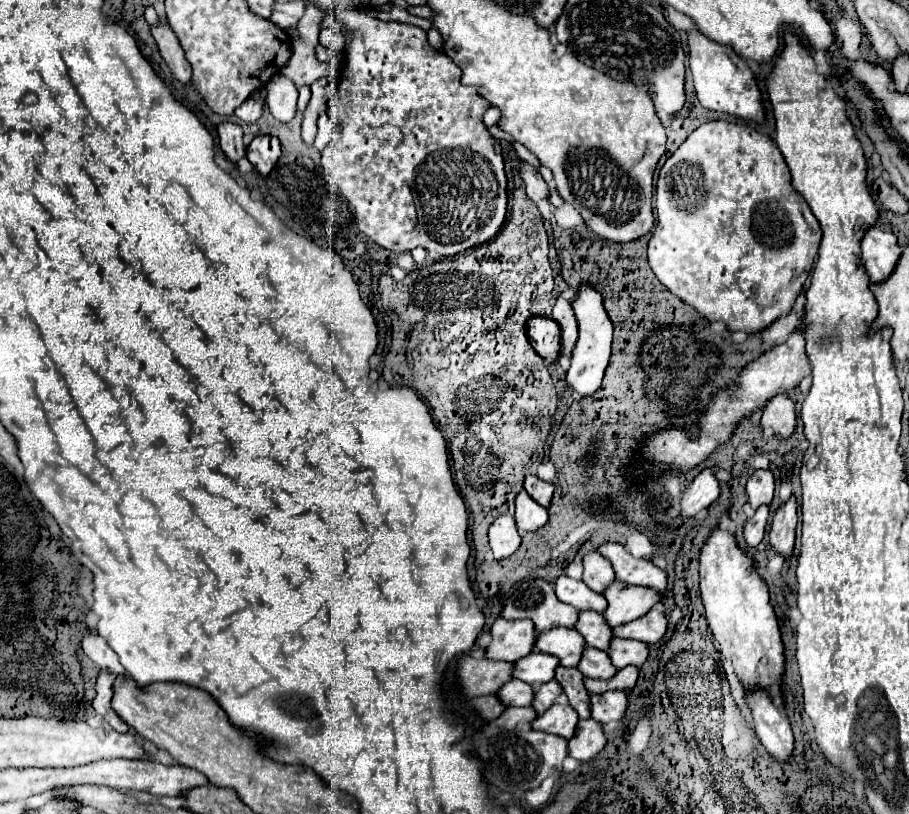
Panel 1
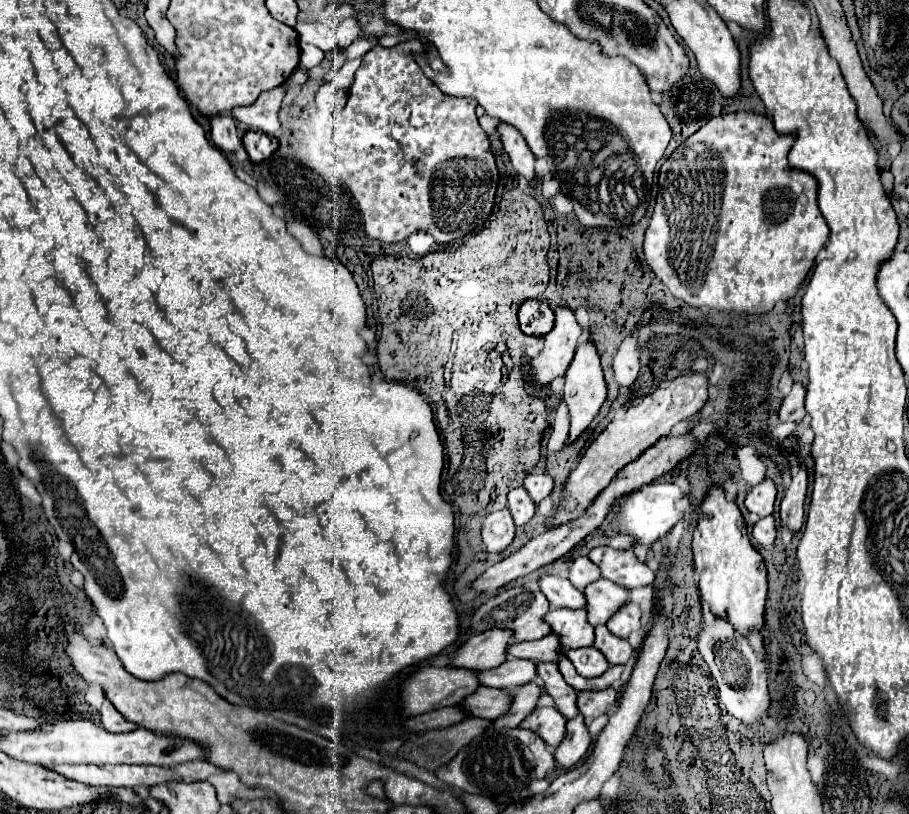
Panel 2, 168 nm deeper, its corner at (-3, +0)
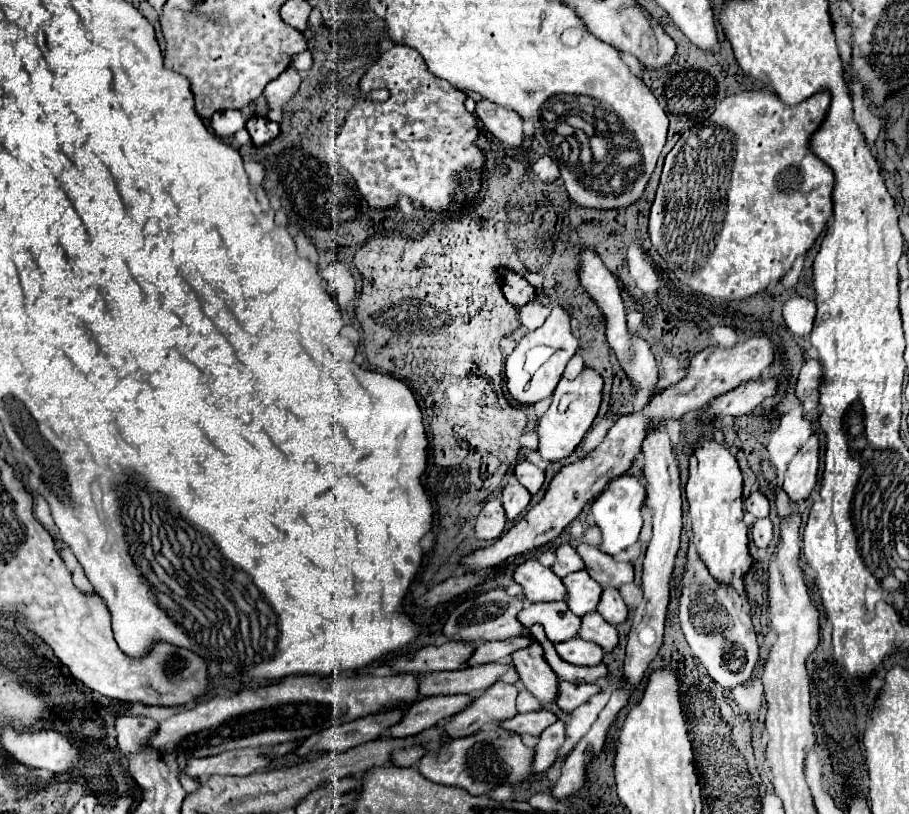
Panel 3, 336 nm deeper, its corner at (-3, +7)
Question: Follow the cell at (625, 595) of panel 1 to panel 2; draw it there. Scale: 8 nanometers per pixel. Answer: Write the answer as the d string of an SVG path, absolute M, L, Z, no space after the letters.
M604 578L594 580L588 584L588 588L582 590L586 598L586 616L592 626L596 624L606 624L608 618L628 602L628 590L620 588L618 584L612 584Z

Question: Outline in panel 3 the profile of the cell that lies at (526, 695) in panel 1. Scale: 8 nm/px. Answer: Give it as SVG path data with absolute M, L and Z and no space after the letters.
M434 695L420 699L418 703L408 707L404 721L400 721L400 725L394 725L394 729L390 729L388 733L392 737L416 735L422 729L428 729L438 721L446 721L454 713L460 713L472 701L474 701L472 695Z

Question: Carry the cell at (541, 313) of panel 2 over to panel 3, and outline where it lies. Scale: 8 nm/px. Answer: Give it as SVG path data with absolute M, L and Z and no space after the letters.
M504 273L504 295L514 307L524 307L536 299L536 289L516 273Z

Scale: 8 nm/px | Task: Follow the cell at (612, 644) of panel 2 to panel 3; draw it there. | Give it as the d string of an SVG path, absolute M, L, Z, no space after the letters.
M588 613L582 617L582 629L578 633L582 639L600 645L606 653L610 653L618 645L618 631L614 625L606 623L600 613Z

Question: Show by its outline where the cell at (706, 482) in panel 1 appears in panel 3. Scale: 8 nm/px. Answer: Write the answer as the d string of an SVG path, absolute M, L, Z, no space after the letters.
M622 475L614 479L592 503L592 515L594 523L602 531L602 545L600 549L608 555L616 555L636 543L640 529L642 529L642 505L646 503L646 481L642 477L632 477L632 475Z

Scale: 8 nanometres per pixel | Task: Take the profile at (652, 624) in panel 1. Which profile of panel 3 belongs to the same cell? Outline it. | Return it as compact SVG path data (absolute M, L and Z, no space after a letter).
M604 587L604 593L602 593L602 599L600 599L600 607L598 607L598 613L612 625L618 625L618 623L624 623L626 617L628 617L628 607L626 603L622 601L622 595L618 589L614 587Z

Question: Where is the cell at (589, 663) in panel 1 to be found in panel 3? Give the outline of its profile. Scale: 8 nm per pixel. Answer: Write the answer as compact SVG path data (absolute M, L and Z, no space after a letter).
M580 637L558 643L556 651L562 659L566 659L574 665L598 665L604 657L604 651L600 649L600 645L594 645L590 641L580 639Z

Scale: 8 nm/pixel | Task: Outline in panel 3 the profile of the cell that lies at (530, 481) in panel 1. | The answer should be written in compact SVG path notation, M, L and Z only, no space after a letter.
M522 461L522 463L516 465L516 477L518 477L518 481L520 481L532 495L536 495L538 489L542 487L546 475L544 475L544 471L542 471L540 467L532 465L530 461Z

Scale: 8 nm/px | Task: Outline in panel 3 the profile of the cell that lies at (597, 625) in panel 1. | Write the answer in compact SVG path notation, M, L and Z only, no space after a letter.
M554 601L554 603L528 603L526 609L520 611L520 621L526 627L532 627L534 623L540 623L546 629L546 635L552 643L568 641L578 637L582 619L576 617L566 601Z

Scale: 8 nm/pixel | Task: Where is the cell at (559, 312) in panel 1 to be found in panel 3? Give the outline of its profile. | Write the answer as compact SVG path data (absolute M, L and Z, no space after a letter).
M558 305L552 309L544 325L524 335L522 341L516 345L516 349L506 357L504 377L510 395L518 403L538 403L550 397L566 369L568 359L574 355L576 349L578 349L578 337L570 329L570 313L562 305Z

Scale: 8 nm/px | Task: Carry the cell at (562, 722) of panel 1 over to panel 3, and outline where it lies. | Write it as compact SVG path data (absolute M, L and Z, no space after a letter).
M540 709L540 711L520 713L520 715L504 721L502 727L508 729L508 731L514 731L514 733L520 733L520 735L528 733L528 735L532 735L532 737L540 737L540 733L542 733L546 727L550 727L552 723L556 723L556 721L558 721L558 717L556 717L552 711Z

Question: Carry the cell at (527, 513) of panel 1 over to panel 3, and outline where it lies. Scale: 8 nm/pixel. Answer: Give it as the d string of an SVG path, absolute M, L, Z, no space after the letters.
M508 479L508 485L502 491L502 503L506 509L506 517L508 519L516 519L530 503L532 495L528 493L528 489L524 489L524 485L520 485L516 479Z

